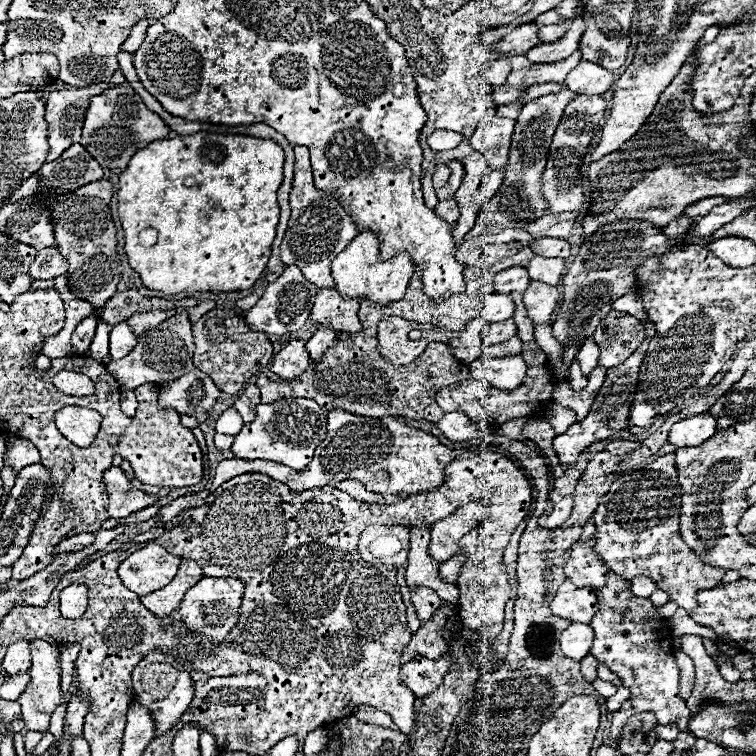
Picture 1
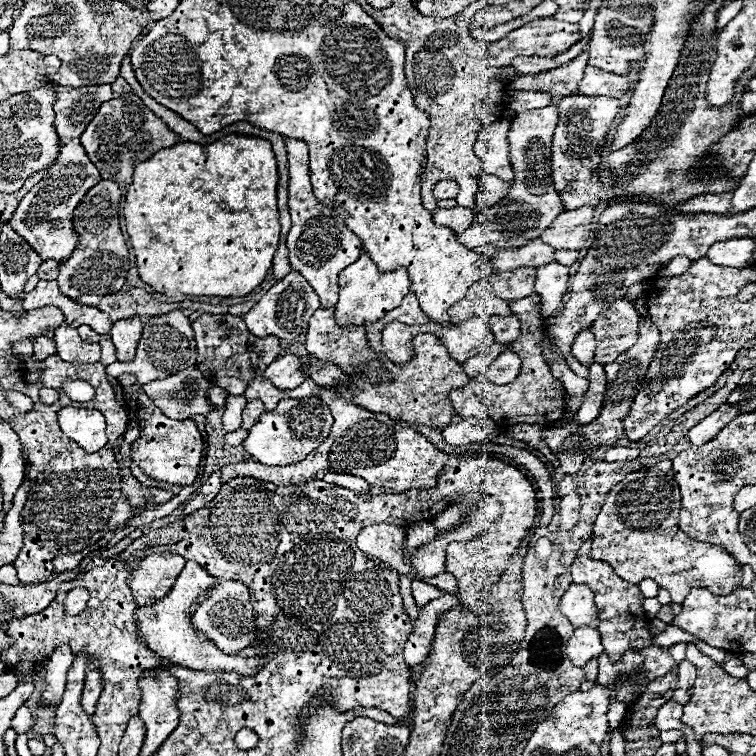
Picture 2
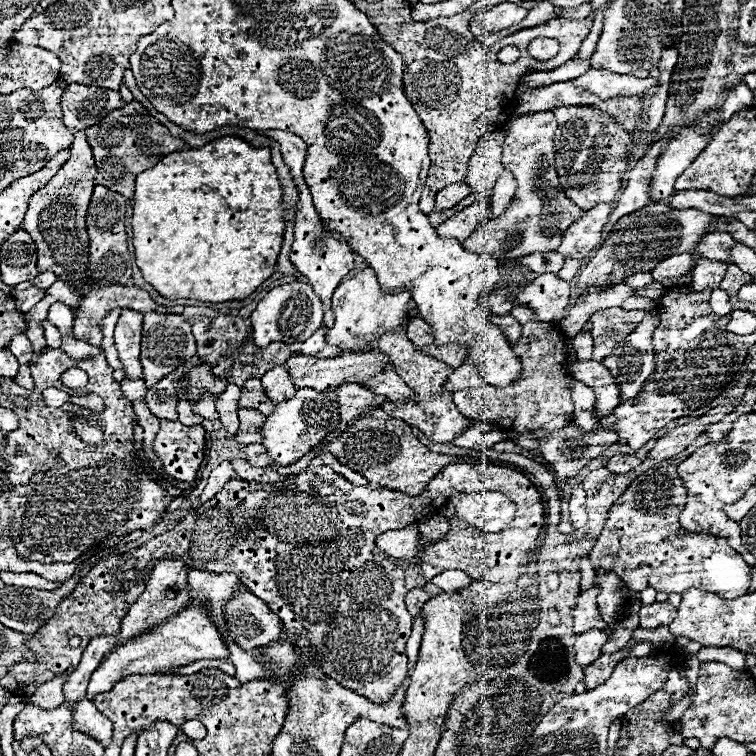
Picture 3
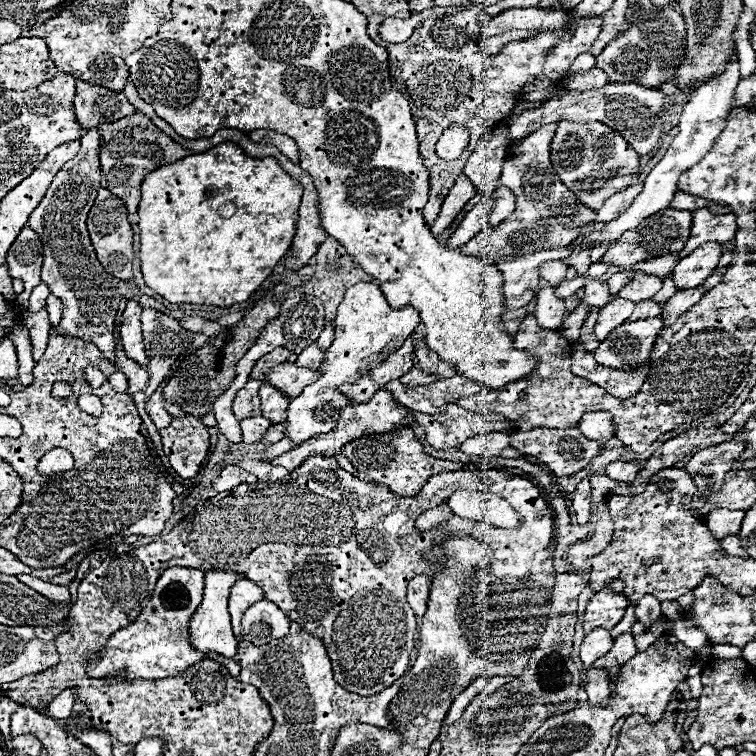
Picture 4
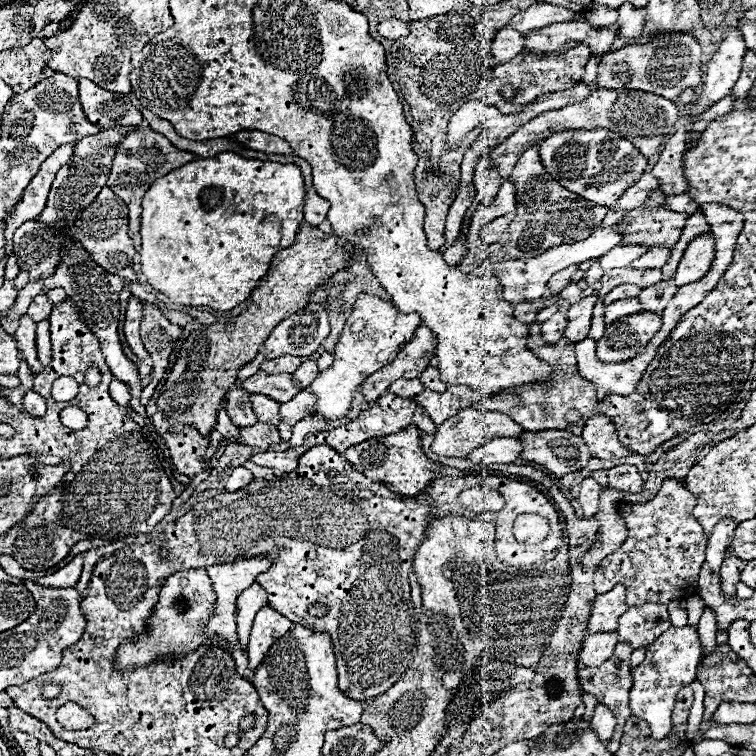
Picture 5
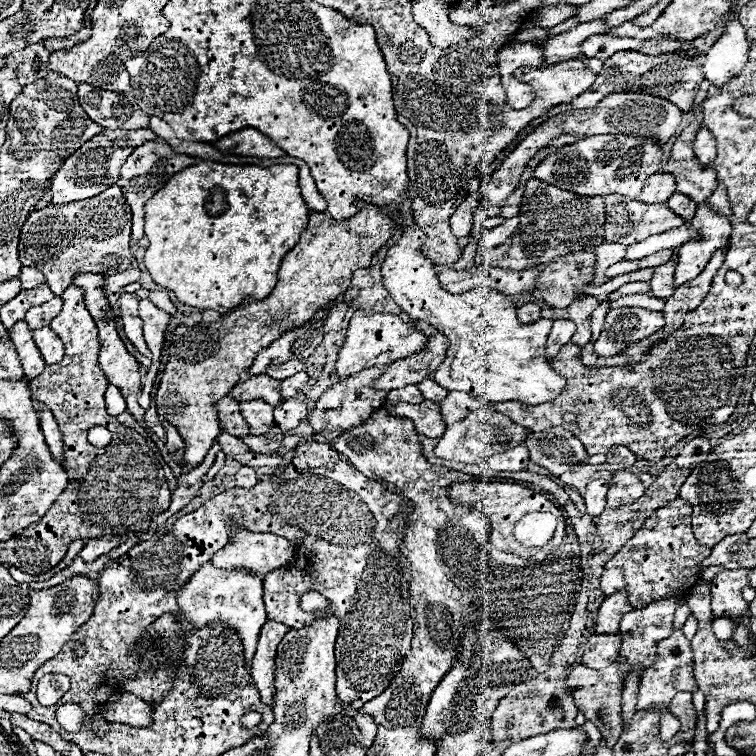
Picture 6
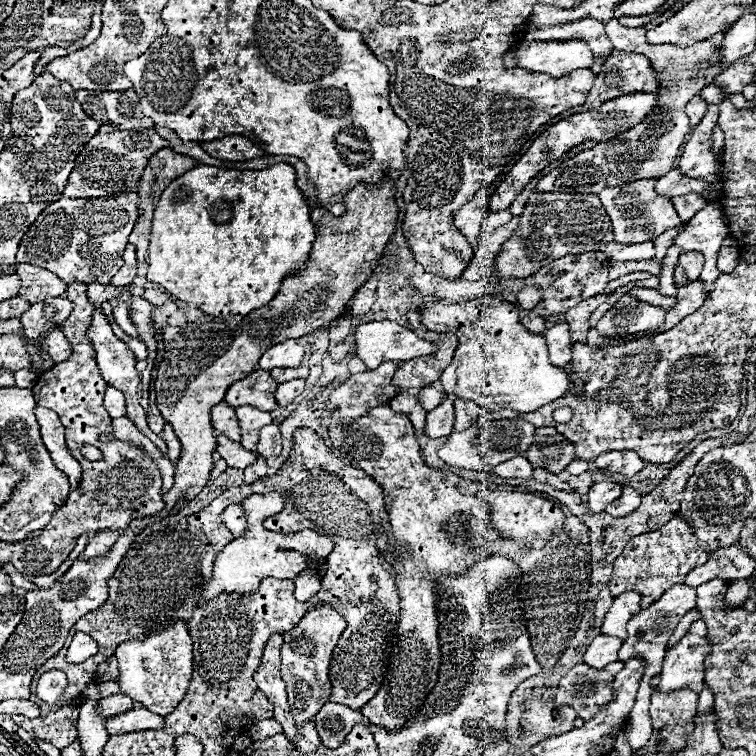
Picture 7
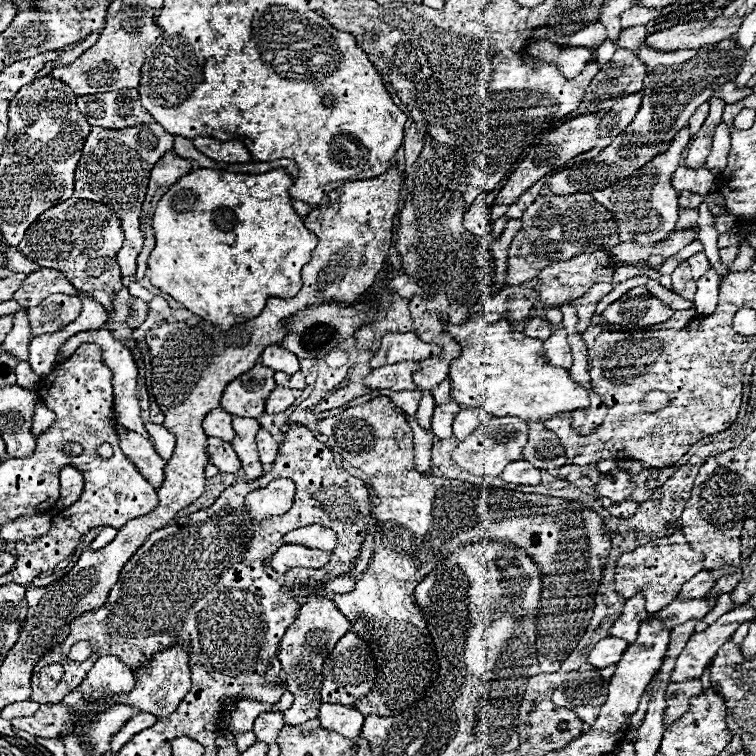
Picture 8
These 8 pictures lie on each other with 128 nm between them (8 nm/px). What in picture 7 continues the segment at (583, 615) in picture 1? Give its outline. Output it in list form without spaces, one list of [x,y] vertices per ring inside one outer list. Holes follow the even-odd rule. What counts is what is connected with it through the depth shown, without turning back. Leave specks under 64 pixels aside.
[[[624,592],[614,598],[610,610],[604,616],[602,632],[604,634],[616,634],[618,638],[624,638],[626,634],[626,622],[640,612],[640,594],[636,592]]]

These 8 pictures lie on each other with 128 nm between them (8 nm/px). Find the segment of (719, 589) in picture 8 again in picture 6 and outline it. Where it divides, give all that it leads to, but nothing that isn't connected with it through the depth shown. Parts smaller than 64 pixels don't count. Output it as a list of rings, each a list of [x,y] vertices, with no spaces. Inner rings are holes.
[[[715,618],[713,620],[713,632],[719,640],[730,640],[733,636],[734,622],[728,618]]]

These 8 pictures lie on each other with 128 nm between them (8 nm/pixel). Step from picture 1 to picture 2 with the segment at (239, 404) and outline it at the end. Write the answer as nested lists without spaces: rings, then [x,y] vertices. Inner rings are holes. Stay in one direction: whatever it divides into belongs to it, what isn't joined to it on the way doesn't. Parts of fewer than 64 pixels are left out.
[[[250,400],[250,402],[246,404],[246,408],[244,408],[242,428],[244,428],[244,430],[250,430],[250,428],[258,422],[258,418],[260,418],[262,412],[264,412],[264,404],[260,404],[258,400]]]

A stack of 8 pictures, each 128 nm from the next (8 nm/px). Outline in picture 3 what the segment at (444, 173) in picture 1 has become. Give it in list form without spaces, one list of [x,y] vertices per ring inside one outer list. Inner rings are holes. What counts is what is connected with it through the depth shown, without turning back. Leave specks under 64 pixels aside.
[[[450,184],[436,194],[434,206],[436,206],[436,210],[446,210],[446,208],[454,206],[456,202],[460,202],[462,198],[466,198],[468,194],[470,194],[470,188],[466,184]]]

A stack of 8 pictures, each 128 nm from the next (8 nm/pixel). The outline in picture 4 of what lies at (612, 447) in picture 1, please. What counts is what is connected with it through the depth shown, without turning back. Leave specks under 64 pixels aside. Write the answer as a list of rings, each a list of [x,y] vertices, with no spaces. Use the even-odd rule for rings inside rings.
[[[616,460],[616,462],[610,462],[606,466],[606,474],[612,478],[612,480],[624,480],[624,482],[632,482],[638,474],[638,466],[632,464],[632,462],[622,462],[622,460]]]

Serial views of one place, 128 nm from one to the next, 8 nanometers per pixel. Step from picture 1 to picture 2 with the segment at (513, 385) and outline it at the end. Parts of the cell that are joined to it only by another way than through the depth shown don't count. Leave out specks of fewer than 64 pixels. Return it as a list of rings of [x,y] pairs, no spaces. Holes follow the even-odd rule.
[[[512,350],[502,352],[496,360],[494,360],[494,374],[480,375],[475,380],[487,380],[494,384],[508,384],[512,380],[518,378],[520,372],[520,356]]]

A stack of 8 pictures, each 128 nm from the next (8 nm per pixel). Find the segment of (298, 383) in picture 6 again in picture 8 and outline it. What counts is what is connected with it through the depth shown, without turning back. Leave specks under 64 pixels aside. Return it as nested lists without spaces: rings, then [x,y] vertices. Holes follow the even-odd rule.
[[[276,386],[272,394],[266,400],[266,414],[278,414],[284,412],[288,406],[294,404],[294,400],[302,394],[298,388],[286,388],[286,386]]]

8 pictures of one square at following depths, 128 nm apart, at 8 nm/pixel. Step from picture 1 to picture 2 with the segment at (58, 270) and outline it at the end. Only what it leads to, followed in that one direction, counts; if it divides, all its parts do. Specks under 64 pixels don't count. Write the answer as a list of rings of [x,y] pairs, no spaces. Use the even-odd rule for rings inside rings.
[[[46,260],[40,264],[38,268],[38,276],[40,280],[56,280],[58,278],[58,262],[56,260]]]

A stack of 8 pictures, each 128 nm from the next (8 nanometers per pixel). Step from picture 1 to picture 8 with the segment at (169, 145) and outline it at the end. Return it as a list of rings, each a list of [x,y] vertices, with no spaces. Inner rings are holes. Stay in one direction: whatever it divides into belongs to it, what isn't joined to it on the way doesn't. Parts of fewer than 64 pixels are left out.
[[[200,168],[190,174],[184,174],[158,202],[158,208],[152,218],[152,228],[156,236],[156,246],[148,258],[148,278],[150,282],[170,294],[176,302],[184,304],[190,312],[202,316],[206,322],[212,322],[220,328],[230,328],[236,322],[244,322],[248,318],[254,318],[262,312],[268,298],[292,298],[300,290],[300,270],[308,262],[310,252],[316,246],[316,236],[304,226],[304,220],[296,214],[292,208],[292,198],[288,194],[288,188],[292,186],[292,178],[284,168],[274,168],[264,174],[238,174],[238,172],[226,172],[226,170],[212,170],[212,168]]]

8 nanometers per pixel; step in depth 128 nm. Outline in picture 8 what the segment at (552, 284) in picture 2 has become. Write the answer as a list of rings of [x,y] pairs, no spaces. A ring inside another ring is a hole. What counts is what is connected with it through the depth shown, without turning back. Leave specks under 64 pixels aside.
[[[554,330],[550,334],[550,338],[544,340],[544,350],[546,350],[546,358],[550,358],[552,366],[558,368],[570,368],[572,366],[572,354],[570,354],[570,346],[566,342],[566,330]]]

